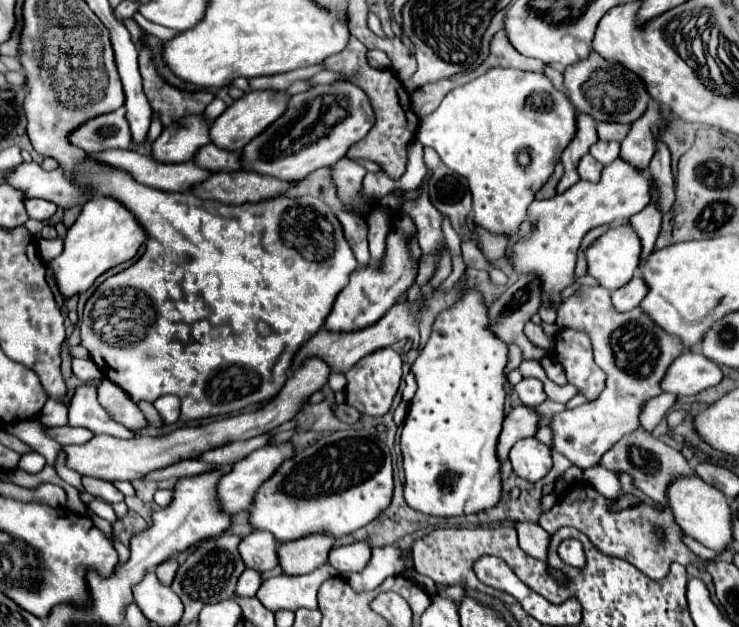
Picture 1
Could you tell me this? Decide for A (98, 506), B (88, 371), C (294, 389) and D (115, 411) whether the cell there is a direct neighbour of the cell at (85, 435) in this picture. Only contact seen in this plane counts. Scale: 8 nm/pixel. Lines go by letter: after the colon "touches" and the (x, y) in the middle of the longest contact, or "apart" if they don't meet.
A: apart
B: apart
C: touches (79, 444)
D: apart

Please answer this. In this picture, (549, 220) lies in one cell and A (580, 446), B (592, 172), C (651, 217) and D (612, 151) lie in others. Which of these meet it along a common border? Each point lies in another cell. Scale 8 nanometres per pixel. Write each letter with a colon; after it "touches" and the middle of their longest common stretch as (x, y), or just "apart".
A: touches (589, 285)
B: touches (594, 181)
C: touches (647, 206)
D: touches (612, 162)

